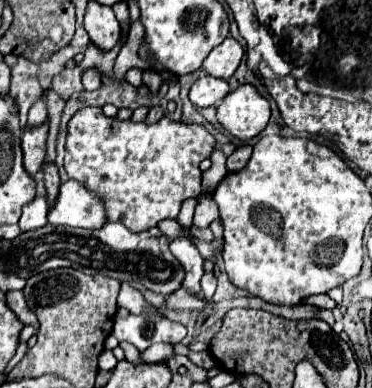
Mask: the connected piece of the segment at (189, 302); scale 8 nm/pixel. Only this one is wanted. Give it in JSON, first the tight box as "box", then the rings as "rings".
{"box":[167,288,207,310],"rings":[[[179,288],[177,292],[169,294],[167,306],[179,308],[179,310],[199,310],[199,308],[205,308],[207,302],[205,302],[205,298],[201,298],[199,294],[193,294],[191,290]]]}

